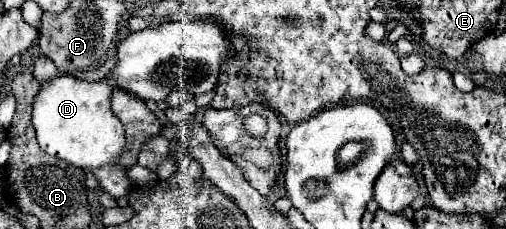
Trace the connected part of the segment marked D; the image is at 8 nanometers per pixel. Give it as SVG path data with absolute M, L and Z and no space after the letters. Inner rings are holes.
M58 75L50 79L50 83L38 91L32 109L32 125L36 129L40 147L48 155L84 171L118 165L118 159L126 147L126 139L122 123L110 109L110 97L112 91L108 85L104 85L104 81L86 83L70 75Z

